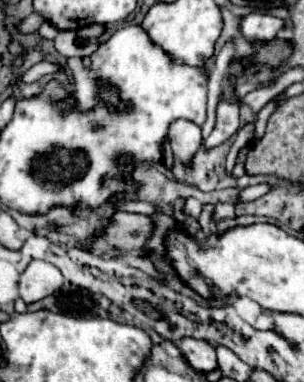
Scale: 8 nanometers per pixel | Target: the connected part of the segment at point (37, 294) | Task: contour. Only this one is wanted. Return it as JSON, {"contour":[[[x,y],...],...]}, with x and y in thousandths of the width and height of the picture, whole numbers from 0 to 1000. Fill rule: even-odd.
{"contour":[[[105,683],[86,699],[86,709],[66,720],[66,741],[59,741],[66,777],[86,793],[112,793],[191,762],[204,741],[211,741],[211,725],[171,688]]]}

